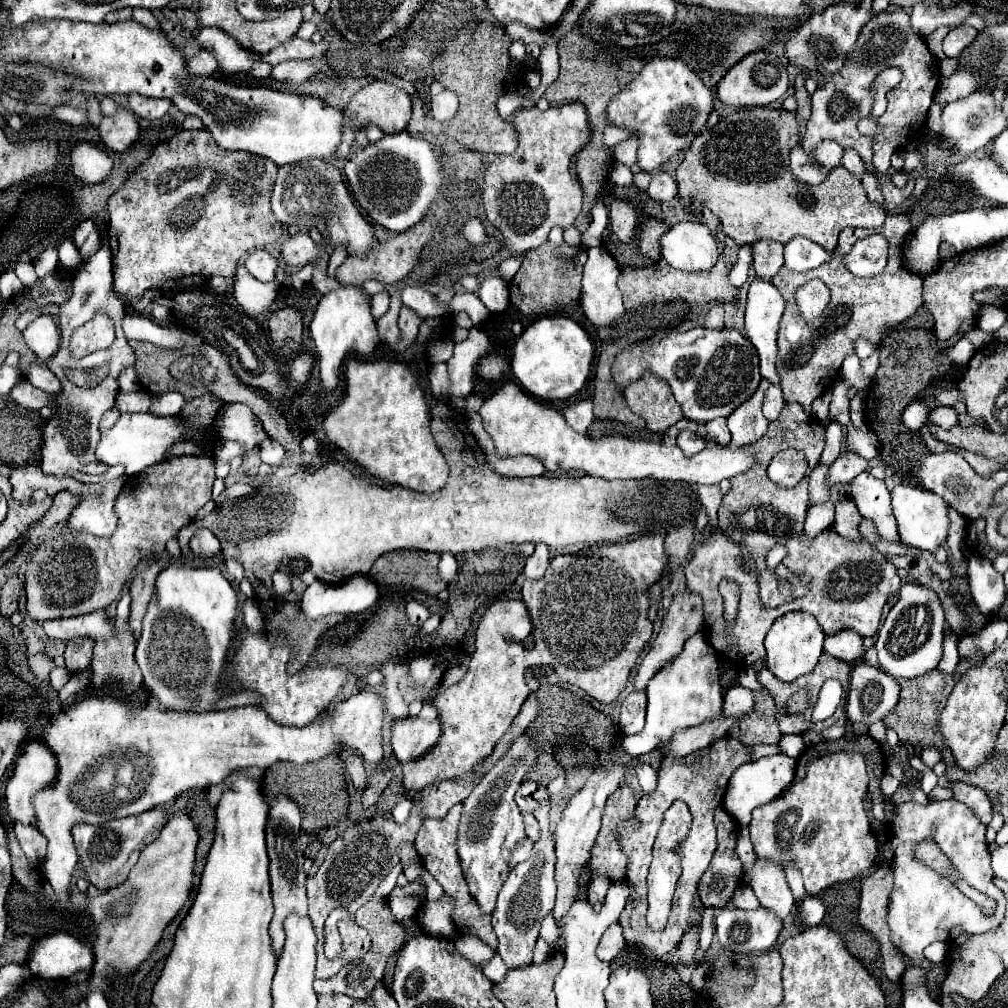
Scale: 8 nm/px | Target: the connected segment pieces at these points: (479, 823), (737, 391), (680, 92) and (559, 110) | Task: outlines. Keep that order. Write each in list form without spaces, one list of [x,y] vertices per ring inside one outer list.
[[[526,736],[516,738],[508,754],[488,774],[484,774],[484,782],[480,782],[480,786],[476,786],[476,790],[472,790],[472,794],[464,800],[456,846],[470,894],[484,914],[494,912],[496,896],[510,872],[508,860],[512,846],[526,838],[522,816],[514,802],[514,792],[518,790],[526,770],[534,764],[534,758],[534,742]]]
[[[692,328],[688,332],[672,332],[658,344],[634,344],[618,354],[612,366],[612,380],[620,392],[624,392],[626,386],[640,380],[644,372],[652,372],[654,376],[664,378],[670,384],[676,402],[680,404],[684,418],[694,420],[696,424],[706,424],[720,416],[728,418],[758,390],[762,380],[758,354],[750,340],[744,338],[738,330],[730,328]]]
[[[654,58],[608,102],[606,122],[610,126],[626,128],[632,138],[638,138],[638,166],[644,172],[652,172],[690,148],[692,140],[704,130],[712,110],[712,90],[708,90],[684,62]]]
[[[564,104],[564,106],[550,106],[546,112],[540,112],[536,106],[532,108],[520,108],[520,112],[514,114],[512,126],[518,132],[518,148],[510,156],[496,156],[484,170],[484,188],[482,188],[482,200],[488,222],[502,232],[504,240],[502,246],[510,252],[510,256],[520,256],[528,250],[538,248],[548,240],[548,232],[552,226],[568,228],[574,224],[576,216],[582,210],[582,188],[578,180],[570,174],[570,162],[576,152],[582,150],[582,146],[590,138],[590,126],[588,116],[582,104]]]

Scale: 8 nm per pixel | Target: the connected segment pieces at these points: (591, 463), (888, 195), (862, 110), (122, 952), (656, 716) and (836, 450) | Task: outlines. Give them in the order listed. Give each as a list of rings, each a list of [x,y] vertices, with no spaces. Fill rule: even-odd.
[[[508,382],[500,386],[490,398],[484,400],[480,408],[484,430],[490,434],[496,454],[500,458],[528,454],[538,458],[548,470],[584,470],[590,476],[616,480],[616,478],[654,478],[654,480],[674,480],[694,484],[720,484],[722,480],[732,480],[734,476],[752,470],[758,460],[746,446],[712,446],[704,448],[700,454],[684,456],[678,446],[666,446],[662,442],[632,440],[624,436],[602,436],[590,438],[568,426],[562,412],[532,398],[518,384]]]
[[[880,174],[878,184],[880,184],[880,190],[882,190],[882,194],[884,194],[884,200],[886,200],[888,208],[896,208],[896,206],[902,204],[906,198],[910,198],[912,192],[914,192],[914,178],[910,178],[902,190],[894,186],[890,174]]]
[[[896,10],[896,12],[884,12],[874,16],[864,30],[858,36],[856,50],[852,52],[852,58],[848,60],[848,66],[844,66],[844,72],[826,78],[826,86],[818,88],[812,94],[812,106],[810,106],[810,94],[805,88],[805,76],[797,76],[794,82],[794,98],[798,100],[798,116],[802,120],[808,120],[808,130],[802,140],[802,148],[812,154],[814,146],[820,140],[834,140],[842,148],[854,148],[860,158],[868,164],[872,160],[872,142],[874,138],[862,136],[858,132],[858,120],[860,118],[872,118],[880,126],[880,136],[878,138],[892,138],[904,144],[910,140],[912,133],[926,122],[926,112],[932,104],[934,92],[940,82],[938,74],[938,62],[930,54],[926,42],[912,30],[910,26],[910,16],[906,10]],[[896,66],[902,70],[902,80],[898,86],[894,86],[888,92],[888,110],[880,116],[872,116],[872,106],[876,100],[876,94],[872,90],[874,80],[882,70]],[[812,112],[812,116],[810,116]]]
[[[190,814],[174,816],[174,822],[168,822],[162,834],[140,852],[140,860],[130,870],[128,880],[90,900],[88,912],[96,922],[96,974],[108,976],[114,970],[130,972],[150,956],[162,938],[164,928],[190,900],[198,840],[198,828]]]
[[[704,632],[694,634],[684,644],[684,650],[674,660],[674,664],[666,666],[662,672],[658,672],[646,688],[648,694],[648,714],[646,714],[646,726],[636,736],[626,736],[622,742],[622,748],[630,756],[642,756],[652,750],[664,740],[674,734],[678,728],[690,728],[704,722],[714,722],[722,714],[724,706],[724,694],[722,686],[718,684],[718,654],[704,636]]]
[[[830,422],[826,428],[826,448],[821,455],[821,463],[830,466],[842,452],[842,426],[838,422]]]

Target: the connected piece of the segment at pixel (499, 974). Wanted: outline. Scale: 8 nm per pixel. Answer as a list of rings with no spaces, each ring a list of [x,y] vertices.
[[[494,954],[492,960],[488,960],[484,966],[482,966],[482,972],[486,978],[490,978],[494,984],[496,982],[502,982],[508,974],[508,966],[504,966],[504,960],[500,958],[500,954]]]

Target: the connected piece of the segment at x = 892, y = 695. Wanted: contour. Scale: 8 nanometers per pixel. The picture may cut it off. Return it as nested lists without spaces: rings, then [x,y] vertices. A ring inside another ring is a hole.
[[[862,662],[852,670],[850,692],[846,698],[846,716],[852,723],[864,722],[866,726],[870,726],[882,720],[882,716],[888,714],[898,704],[898,694],[900,694],[900,686],[892,676]]]

